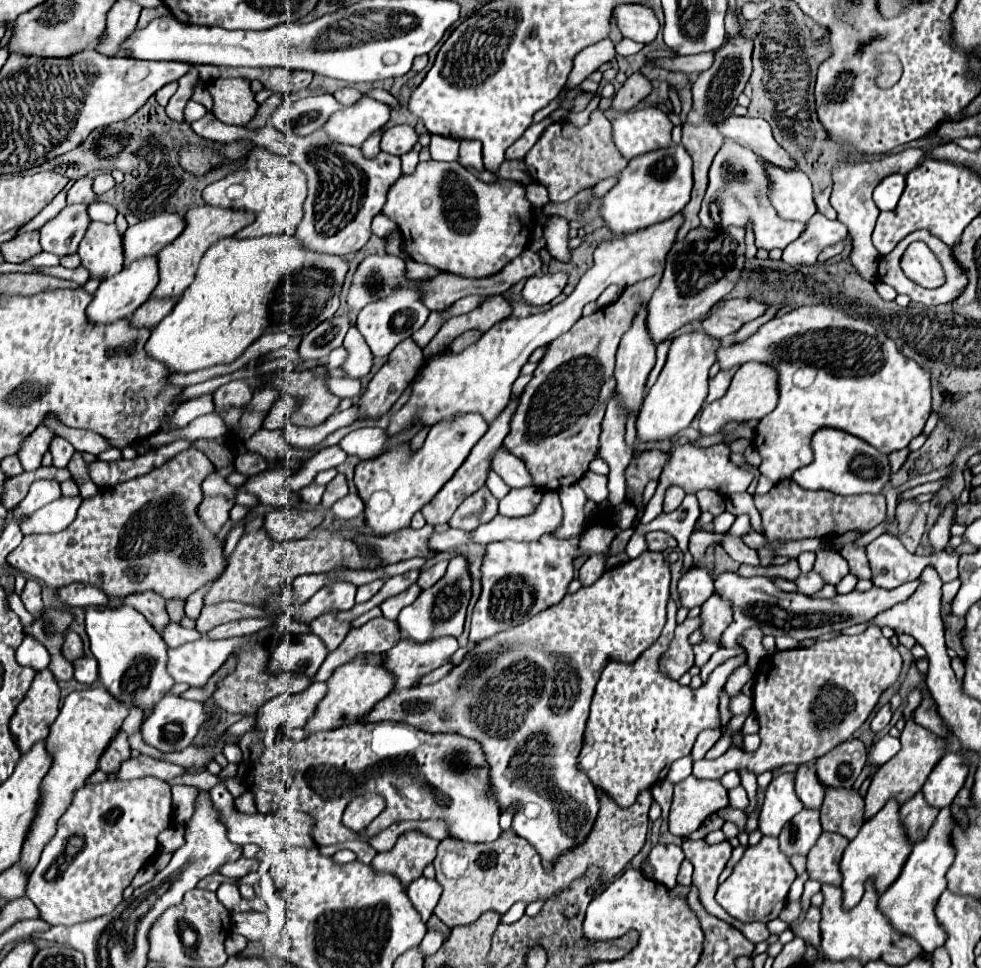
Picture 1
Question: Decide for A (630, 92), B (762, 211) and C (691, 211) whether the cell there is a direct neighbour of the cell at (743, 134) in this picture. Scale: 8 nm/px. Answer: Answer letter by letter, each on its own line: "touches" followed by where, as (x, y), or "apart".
A: apart
B: touches (746, 149)
C: touches (720, 129)

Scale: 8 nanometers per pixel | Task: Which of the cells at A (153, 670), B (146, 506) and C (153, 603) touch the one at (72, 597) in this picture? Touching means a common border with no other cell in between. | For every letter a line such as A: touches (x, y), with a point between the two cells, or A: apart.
A: touches (96, 606)
B: touches (88, 584)
C: apart

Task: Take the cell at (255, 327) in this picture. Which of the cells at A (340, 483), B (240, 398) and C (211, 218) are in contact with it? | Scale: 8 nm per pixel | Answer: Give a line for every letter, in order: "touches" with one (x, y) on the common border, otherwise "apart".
A: apart
B: apart
C: touches (200, 261)

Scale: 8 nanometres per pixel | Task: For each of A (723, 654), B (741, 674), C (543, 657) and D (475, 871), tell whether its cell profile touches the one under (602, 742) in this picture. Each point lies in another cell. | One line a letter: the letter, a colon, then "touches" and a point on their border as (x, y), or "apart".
A: touches (720, 664)
B: touches (731, 674)
C: touches (595, 688)
D: touches (616, 802)

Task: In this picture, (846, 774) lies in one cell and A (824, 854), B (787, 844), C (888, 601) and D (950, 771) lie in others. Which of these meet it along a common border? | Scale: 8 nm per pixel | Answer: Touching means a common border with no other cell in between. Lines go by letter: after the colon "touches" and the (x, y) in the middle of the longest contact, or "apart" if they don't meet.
A: apart
B: apart
C: apart
D: apart

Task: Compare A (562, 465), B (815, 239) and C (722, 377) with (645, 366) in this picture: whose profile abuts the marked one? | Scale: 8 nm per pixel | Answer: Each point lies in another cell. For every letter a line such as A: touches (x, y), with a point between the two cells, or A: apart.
A: touches (619, 342)
B: apart
C: apart

